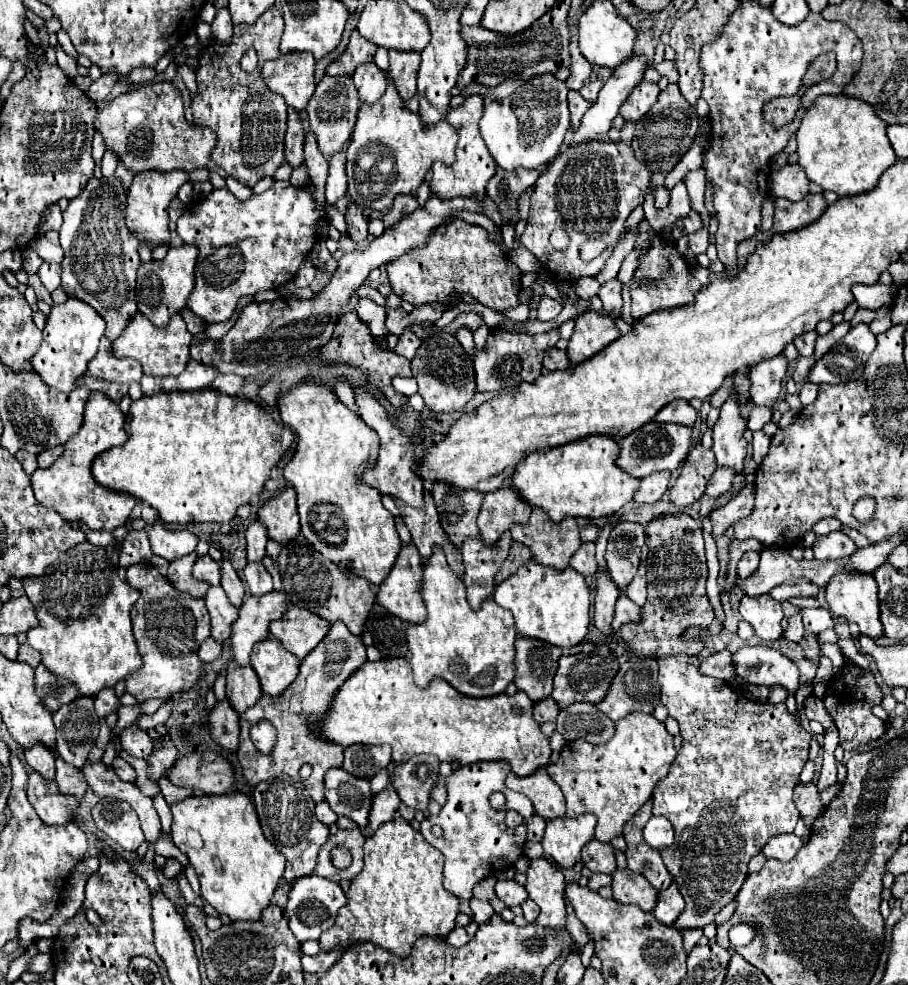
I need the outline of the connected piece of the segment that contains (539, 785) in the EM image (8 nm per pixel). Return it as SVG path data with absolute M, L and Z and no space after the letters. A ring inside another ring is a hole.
M545 768L537 770L531 776L525 778L517 778L513 774L507 776L507 788L525 794L535 808L535 814L547 820L565 816L565 798L561 794L561 790L557 788L557 784L553 784L553 780L549 778L549 774L545 772Z

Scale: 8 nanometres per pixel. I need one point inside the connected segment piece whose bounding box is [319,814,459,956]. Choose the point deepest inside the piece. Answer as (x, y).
(398, 897)

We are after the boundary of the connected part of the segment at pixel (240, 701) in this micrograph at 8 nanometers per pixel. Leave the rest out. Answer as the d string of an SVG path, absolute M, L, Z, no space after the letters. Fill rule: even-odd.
M235 662L227 668L227 700L237 714L243 714L263 696L259 678L251 666L239 668Z

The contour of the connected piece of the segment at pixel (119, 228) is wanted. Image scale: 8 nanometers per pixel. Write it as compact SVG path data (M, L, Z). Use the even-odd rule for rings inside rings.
M93 178L85 186L83 194L69 202L63 212L65 222L59 230L61 246L65 250L61 262L61 288L67 296L83 300L101 314L107 322L105 336L109 340L117 340L137 314L135 272L141 260L137 254L139 242L125 226L125 200L127 194L117 178ZM97 222L103 222L103 230L97 230Z

